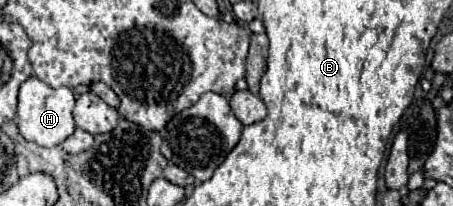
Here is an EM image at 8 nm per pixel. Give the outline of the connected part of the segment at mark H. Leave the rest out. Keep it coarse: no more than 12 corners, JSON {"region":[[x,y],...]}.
{"region":[[30,76],[16,124],[38,146],[58,146],[76,128],[70,88]]}

